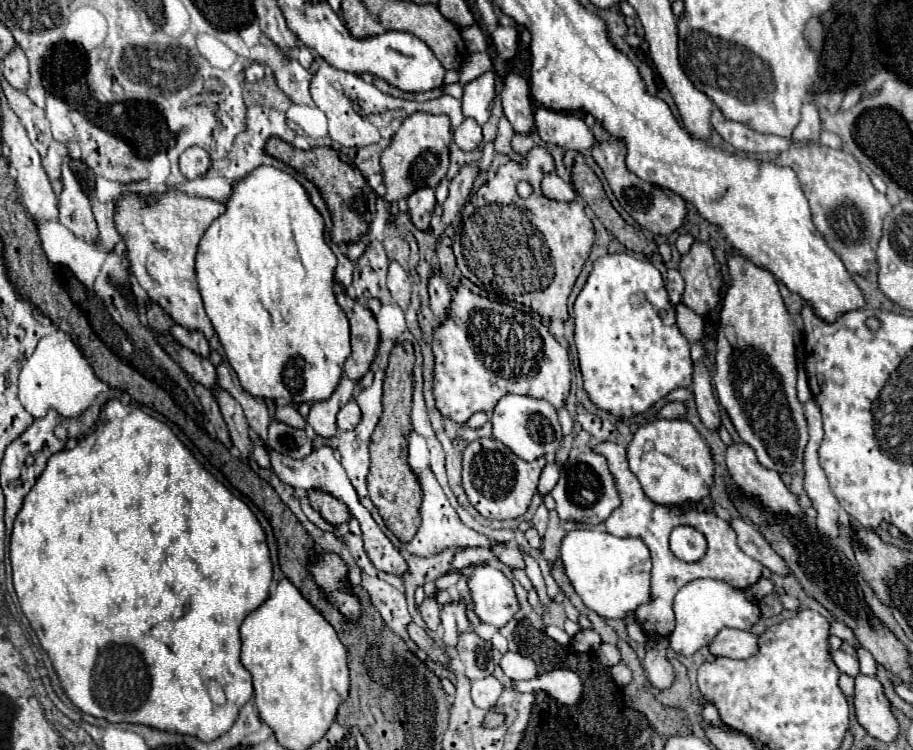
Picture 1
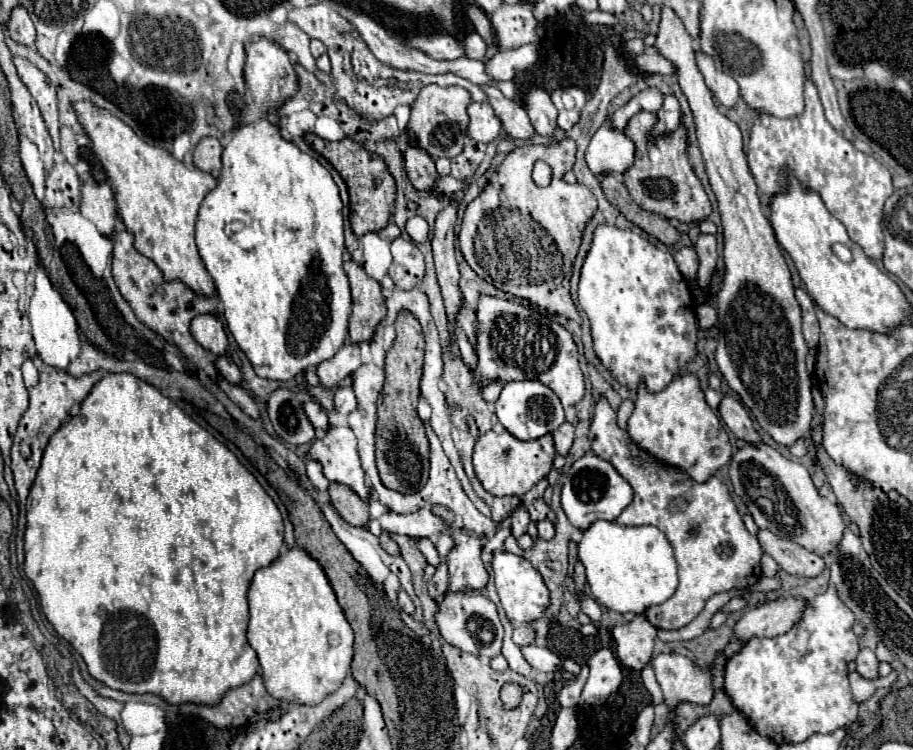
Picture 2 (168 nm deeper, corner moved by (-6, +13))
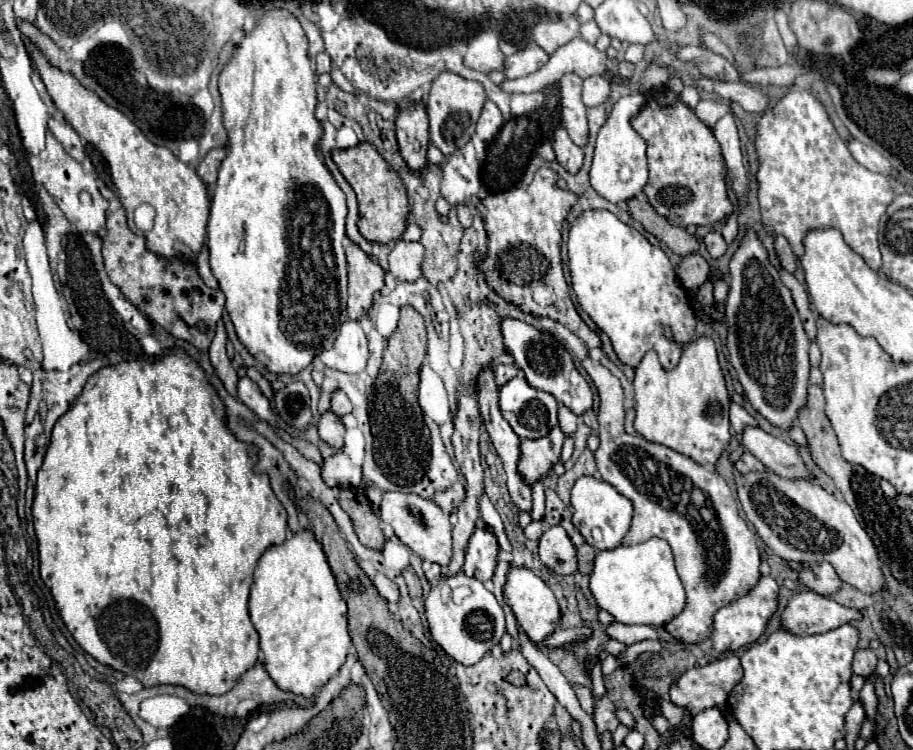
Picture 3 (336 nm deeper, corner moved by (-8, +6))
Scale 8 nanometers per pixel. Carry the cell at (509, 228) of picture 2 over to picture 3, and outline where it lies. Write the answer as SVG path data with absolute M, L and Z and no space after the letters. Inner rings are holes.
M540 167L530 185L512 187L482 199L488 241L486 253L478 263L478 271L484 271L484 279L488 279L488 283L492 283L492 287L496 287L496 291L508 299L508 303L516 303L516 307L534 317L550 317L582 337L588 347L600 347L598 335L580 319L570 299L568 283L564 281L560 259L562 227L578 199L572 195L572 191L558 189L556 181L556 171L550 167Z

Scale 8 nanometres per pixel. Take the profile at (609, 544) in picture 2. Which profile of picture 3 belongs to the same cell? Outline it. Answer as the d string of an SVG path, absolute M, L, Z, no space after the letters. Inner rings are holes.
M652 537L638 545L618 545L598 551L590 573L590 591L600 609L606 609L624 625L658 625L662 627L686 605L686 595L678 579L670 545Z

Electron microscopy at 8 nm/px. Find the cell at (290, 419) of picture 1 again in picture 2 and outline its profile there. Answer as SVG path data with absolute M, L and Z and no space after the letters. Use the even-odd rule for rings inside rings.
M308 400L306 404L304 404L304 408L306 408L306 416L308 416L308 420L312 422L312 426L316 428L316 430L328 430L330 428L330 424L328 424L328 414L326 414L326 410L318 404L318 402L312 402L312 400Z

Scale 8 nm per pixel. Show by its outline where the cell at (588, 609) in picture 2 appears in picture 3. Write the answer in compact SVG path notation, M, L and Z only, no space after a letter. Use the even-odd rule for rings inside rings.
M548 527L540 537L540 559L560 575L576 573L576 549L562 527Z

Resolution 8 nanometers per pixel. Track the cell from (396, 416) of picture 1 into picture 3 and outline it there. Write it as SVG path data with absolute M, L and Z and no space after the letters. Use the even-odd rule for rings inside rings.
M402 307L396 333L388 339L384 361L370 395L370 423L374 435L374 459L382 475L406 487L418 483L430 463L430 431L418 405L420 365L426 357L426 325L412 307Z

